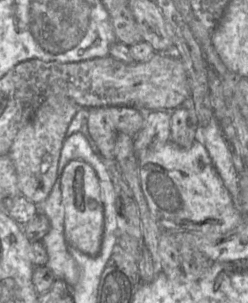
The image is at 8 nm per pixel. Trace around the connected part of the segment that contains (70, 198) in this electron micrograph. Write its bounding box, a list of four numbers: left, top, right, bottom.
[61,160,104,256]

